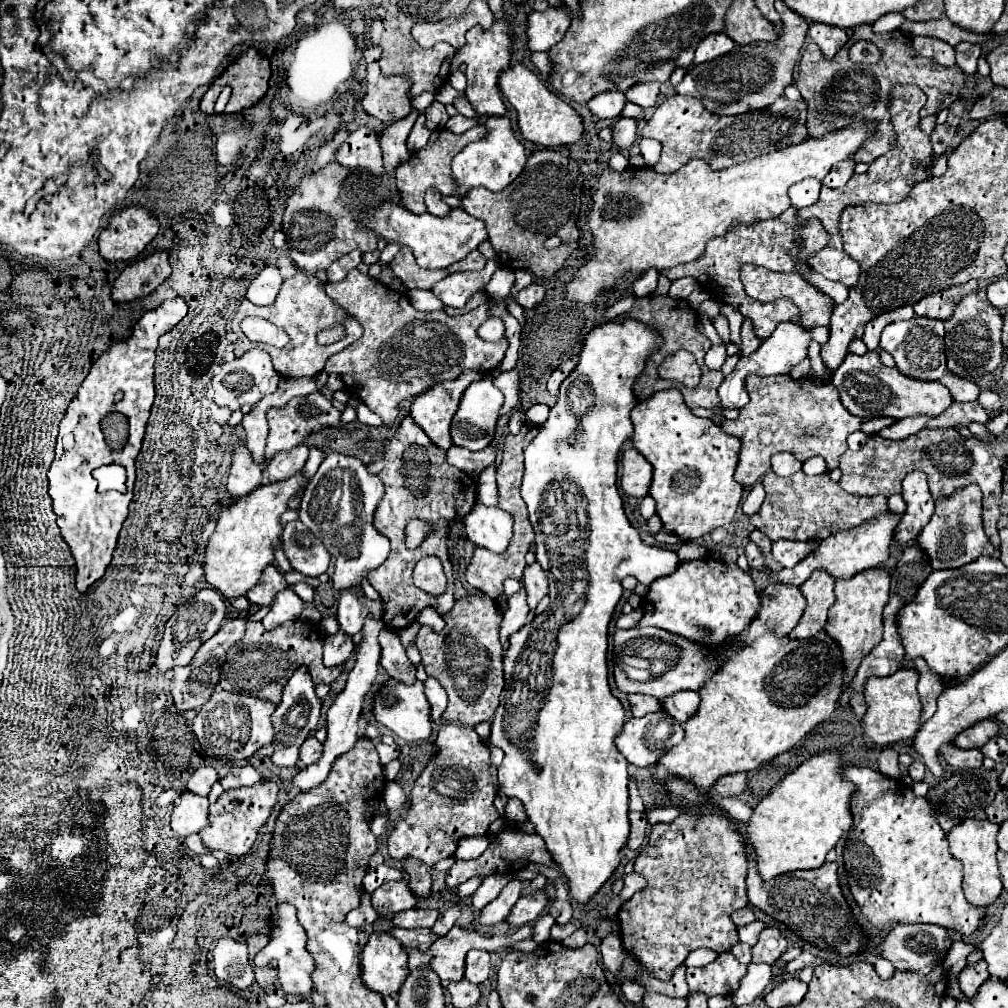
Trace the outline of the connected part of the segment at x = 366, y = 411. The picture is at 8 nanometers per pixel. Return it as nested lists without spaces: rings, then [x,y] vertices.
[[[351,396],[347,402],[347,405],[356,410],[357,418],[362,423],[376,427],[383,425],[380,417],[373,413],[359,398]]]

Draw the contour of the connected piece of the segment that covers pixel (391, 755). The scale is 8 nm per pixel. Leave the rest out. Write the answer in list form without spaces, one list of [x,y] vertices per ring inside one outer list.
[[[375,739],[375,747],[377,747],[377,753],[379,753],[381,765],[387,765],[389,761],[393,761],[393,759],[399,757],[397,745],[385,745],[385,743],[381,743],[381,739]]]

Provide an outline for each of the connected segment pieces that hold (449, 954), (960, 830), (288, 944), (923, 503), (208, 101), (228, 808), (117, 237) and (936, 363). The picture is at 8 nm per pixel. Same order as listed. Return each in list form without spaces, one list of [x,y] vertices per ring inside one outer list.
[[[524,925],[521,926],[514,934],[512,935],[479,935],[477,931],[469,931],[469,929],[463,929],[463,927],[453,927],[445,937],[437,939],[429,951],[419,951],[419,949],[407,949],[407,955],[409,955],[409,969],[431,969],[433,973],[439,975],[439,979],[443,981],[459,981],[463,977],[463,965],[465,965],[465,958],[467,951],[469,949],[481,949],[488,952],[495,951],[499,948],[510,948],[514,943],[524,940],[531,939],[532,937],[532,926]]]
[[[967,819],[959,825],[955,825],[947,835],[949,851],[953,853],[953,857],[961,859],[961,863],[963,863],[963,893],[969,903],[979,905],[979,907],[991,905],[1003,889],[1001,877],[999,877],[999,865],[997,865],[997,857],[995,857],[995,853],[999,851],[997,833],[999,833],[999,825],[991,823],[989,819],[985,819],[985,821]]]
[[[277,905],[275,915],[271,917],[271,923],[277,927],[277,931],[271,931],[269,945],[255,957],[255,965],[263,965],[263,961],[277,961],[279,971],[279,983],[285,993],[289,995],[307,995],[313,991],[311,973],[315,971],[315,961],[309,957],[309,951],[305,949],[305,931],[301,929],[293,905]]]
[[[913,471],[903,479],[903,493],[907,501],[907,511],[901,517],[901,523],[897,525],[895,541],[897,543],[911,543],[917,539],[921,529],[929,523],[933,515],[933,495],[929,491],[929,483],[923,471]]]
[[[249,49],[239,55],[239,59],[223,71],[221,77],[215,79],[215,83],[209,87],[205,97],[201,99],[201,111],[213,113],[213,105],[223,91],[223,87],[231,87],[231,97],[225,105],[227,115],[241,113],[249,107],[253,107],[261,97],[265,97],[269,89],[269,61],[261,57],[255,49]]]
[[[259,781],[251,787],[237,787],[237,789],[225,791],[209,807],[209,827],[199,831],[203,845],[207,845],[211,849],[221,849],[233,857],[245,855],[253,847],[259,829],[269,819],[271,809],[277,803],[277,795],[279,795],[279,787],[273,781]]]
[[[127,207],[127,209],[115,213],[109,221],[109,227],[101,231],[101,235],[99,235],[99,255],[105,261],[133,261],[155,239],[157,231],[159,231],[159,223],[149,211],[145,211],[143,207]]]
[[[913,317],[909,321],[889,323],[881,333],[879,347],[893,355],[893,359],[897,363],[897,369],[903,375],[913,377],[913,379],[935,381],[935,379],[941,379],[945,369],[947,369],[947,361],[945,361],[945,327],[943,327],[943,321],[939,321],[939,319]]]

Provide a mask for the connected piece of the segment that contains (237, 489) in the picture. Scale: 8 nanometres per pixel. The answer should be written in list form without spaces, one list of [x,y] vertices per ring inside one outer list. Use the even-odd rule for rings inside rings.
[[[243,441],[235,445],[231,459],[233,463],[231,463],[229,479],[227,479],[227,489],[235,499],[239,499],[261,485],[263,473],[261,473],[259,463],[255,463],[253,453],[245,447]]]

